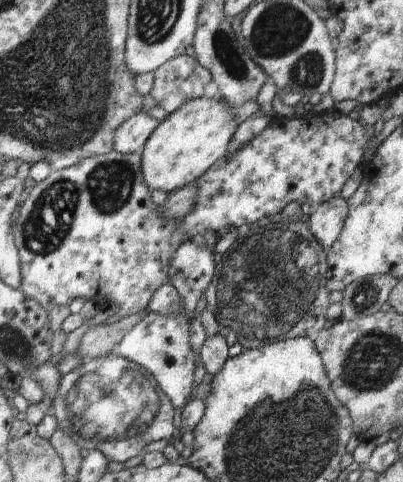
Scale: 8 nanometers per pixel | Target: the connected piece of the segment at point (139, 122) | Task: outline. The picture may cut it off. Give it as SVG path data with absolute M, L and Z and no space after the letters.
M135 114L117 126L113 132L113 151L122 154L141 154L150 134L159 126L160 121L149 114Z

